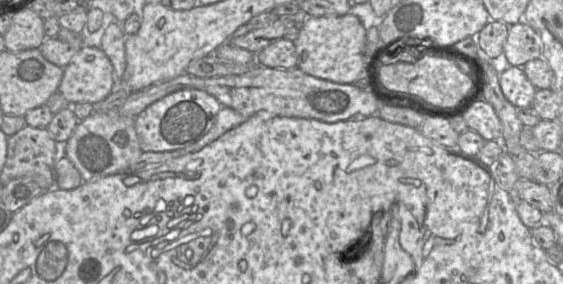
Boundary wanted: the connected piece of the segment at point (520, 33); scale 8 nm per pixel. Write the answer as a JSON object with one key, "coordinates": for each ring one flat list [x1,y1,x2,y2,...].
{"coordinates":[[522,20,510,25,503,56,515,67,522,67,530,60,542,58,539,35]]}

